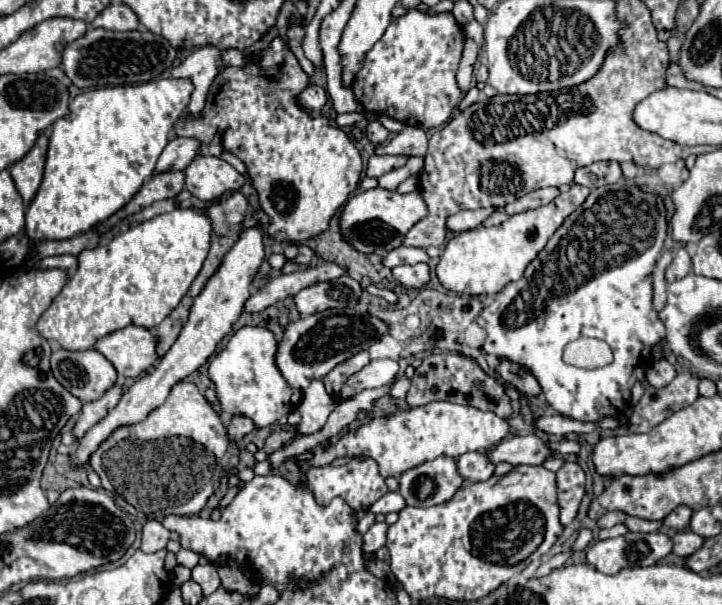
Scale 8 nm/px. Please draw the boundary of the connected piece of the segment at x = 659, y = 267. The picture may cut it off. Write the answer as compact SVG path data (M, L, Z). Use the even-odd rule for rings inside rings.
M662 251L662 257L658 259L658 263L654 267L654 273L652 273L652 277L654 277L654 307L656 307L656 311L660 311L664 307L664 303L666 303L664 271L670 265L670 261L672 261L672 253L670 251Z

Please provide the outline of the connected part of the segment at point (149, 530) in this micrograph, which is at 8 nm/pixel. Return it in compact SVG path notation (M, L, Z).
M148 521L142 529L142 551L144 553L154 553L166 547L170 539L170 531L160 523L160 521Z

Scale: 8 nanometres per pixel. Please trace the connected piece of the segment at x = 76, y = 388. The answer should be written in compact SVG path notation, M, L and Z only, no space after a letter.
M58 349L52 353L50 363L58 383L82 403L100 399L116 383L116 369L104 355L94 349Z

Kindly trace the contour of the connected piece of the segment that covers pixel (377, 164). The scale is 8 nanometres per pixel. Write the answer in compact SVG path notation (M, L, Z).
M372 155L368 161L368 169L366 175L368 177L382 177L384 173L390 173L392 169L404 167L408 161L406 155Z

